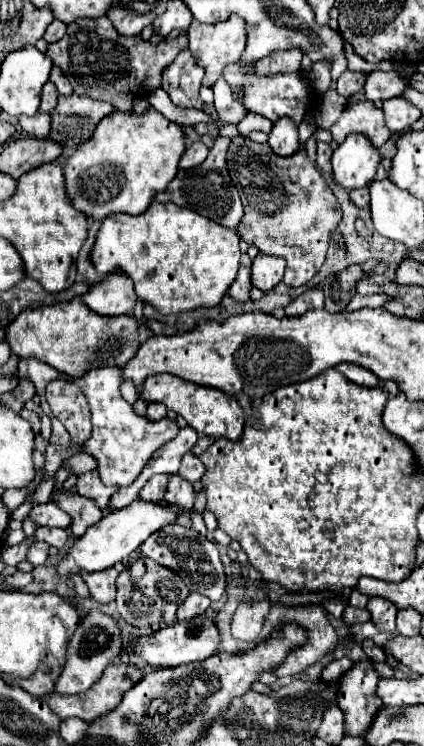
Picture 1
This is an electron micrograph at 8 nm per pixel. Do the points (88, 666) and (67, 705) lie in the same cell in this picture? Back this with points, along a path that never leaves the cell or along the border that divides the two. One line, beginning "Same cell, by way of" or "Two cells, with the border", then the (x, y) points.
Two cells, with the border (55, 692), (64, 695), (82, 694), (101, 679), (107, 666), (119, 662)

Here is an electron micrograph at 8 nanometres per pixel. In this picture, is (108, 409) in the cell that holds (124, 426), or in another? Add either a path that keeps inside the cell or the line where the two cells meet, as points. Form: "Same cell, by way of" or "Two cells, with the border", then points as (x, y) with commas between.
Same cell, by way of (119, 417)

